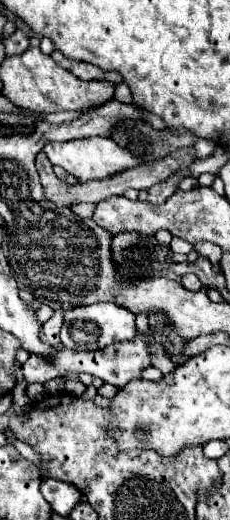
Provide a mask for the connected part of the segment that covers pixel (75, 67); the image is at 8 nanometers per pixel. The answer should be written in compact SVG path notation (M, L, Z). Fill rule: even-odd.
M53 51L51 57L67 71L71 71L75 77L79 79L97 79L97 81L109 81L113 85L119 85L123 79L117 71L103 71L101 67L97 65L91 65L91 63L81 63L81 61L73 61L73 59L67 59L61 51Z

